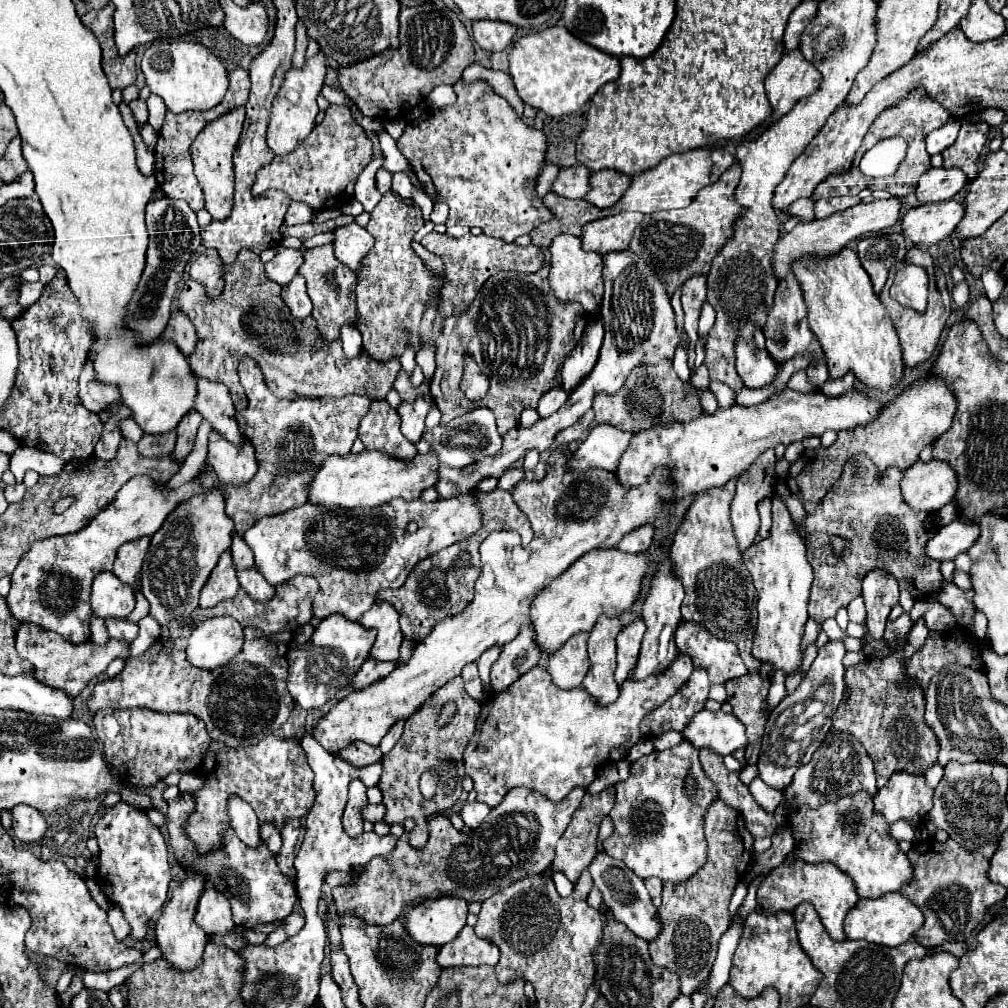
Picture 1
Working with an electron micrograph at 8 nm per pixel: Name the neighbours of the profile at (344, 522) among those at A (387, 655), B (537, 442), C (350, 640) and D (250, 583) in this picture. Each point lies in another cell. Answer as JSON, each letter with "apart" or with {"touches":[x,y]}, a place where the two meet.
{"A":{"touches":[366,610]},"B":{"touches":[455,495]},"C":{"touches":[340,615]},"D":{"touches":[262,576]}}

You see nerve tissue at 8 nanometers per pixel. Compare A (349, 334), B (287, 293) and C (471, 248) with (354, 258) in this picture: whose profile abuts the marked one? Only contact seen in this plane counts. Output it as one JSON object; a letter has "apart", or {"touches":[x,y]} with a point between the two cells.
{"A":"apart","B":"apart","C":"apart"}

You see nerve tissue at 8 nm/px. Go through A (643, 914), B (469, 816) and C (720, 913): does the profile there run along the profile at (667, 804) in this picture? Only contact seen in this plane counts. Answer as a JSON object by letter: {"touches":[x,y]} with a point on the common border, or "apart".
{"A":{"touches":[624,863]},"B":"apart","C":{"touches":[706,847]}}

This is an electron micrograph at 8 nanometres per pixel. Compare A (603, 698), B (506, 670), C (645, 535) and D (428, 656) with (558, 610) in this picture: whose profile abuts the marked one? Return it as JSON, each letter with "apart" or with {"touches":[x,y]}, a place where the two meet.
{"A":{"touches":[598,618]},"B":{"touches":[534,640]},"C":{"touches":[628,553]},"D":{"touches":[562,573]}}

